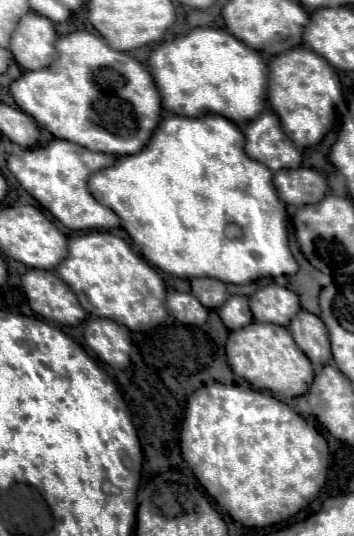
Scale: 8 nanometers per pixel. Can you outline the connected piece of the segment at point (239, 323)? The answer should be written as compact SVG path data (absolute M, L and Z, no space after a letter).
M231 295L225 305L219 309L219 317L225 323L227 329L237 329L253 321L253 315L249 311L249 299L243 295Z

